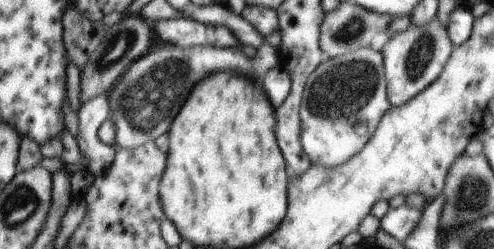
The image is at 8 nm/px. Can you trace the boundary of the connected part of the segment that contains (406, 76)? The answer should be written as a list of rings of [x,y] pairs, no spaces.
[[[435,17],[430,23],[425,23],[423,28],[415,28],[410,24],[407,30],[388,37],[377,49],[383,56],[388,103],[391,107],[398,107],[410,101],[436,80],[444,69],[453,47],[445,29]]]

